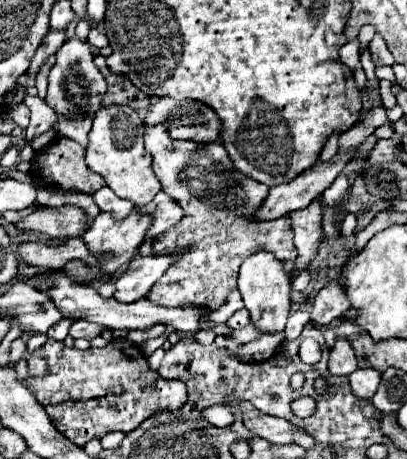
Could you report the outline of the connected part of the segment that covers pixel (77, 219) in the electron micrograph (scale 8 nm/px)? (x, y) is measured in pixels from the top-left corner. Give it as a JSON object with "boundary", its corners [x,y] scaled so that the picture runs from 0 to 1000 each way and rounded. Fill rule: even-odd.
{"boundary":[[[157,447],[157,451],[108,451],[103,460],[88,460],[69,468],[64,477],[44,481],[39,495],[49,499],[74,499],[108,508],[118,516],[197,516],[211,508],[211,486],[216,486],[216,464],[197,451]]]}

